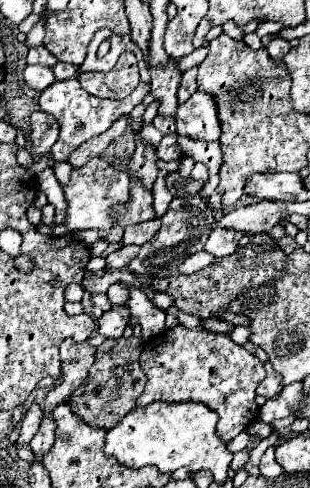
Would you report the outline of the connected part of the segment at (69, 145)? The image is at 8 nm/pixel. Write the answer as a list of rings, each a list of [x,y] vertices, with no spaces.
[[[130,35],[121,37],[121,41],[123,41],[123,47],[125,47],[127,51],[133,51],[133,53],[135,53],[135,57],[137,57],[137,61],[139,61],[139,65],[141,65],[141,81],[139,81],[137,89],[133,89],[133,93],[131,93],[129,97],[125,97],[125,99],[121,99],[121,101],[97,99],[97,97],[93,97],[93,95],[87,93],[79,85],[79,73],[70,79],[54,82],[49,85],[49,89],[45,89],[45,91],[41,93],[41,97],[39,97],[39,107],[41,107],[45,113],[53,115],[53,117],[59,121],[59,125],[61,125],[59,139],[57,139],[57,143],[51,147],[51,153],[49,153],[55,161],[67,161],[67,157],[69,157],[81,143],[85,143],[87,139],[91,139],[91,137],[101,135],[103,131],[107,131],[107,129],[113,125],[113,121],[117,121],[119,117],[131,113],[133,107],[137,107],[137,105],[143,101],[143,97],[149,93],[151,75],[149,75],[149,67],[147,67],[145,61],[143,61],[141,49],[131,41]]]

